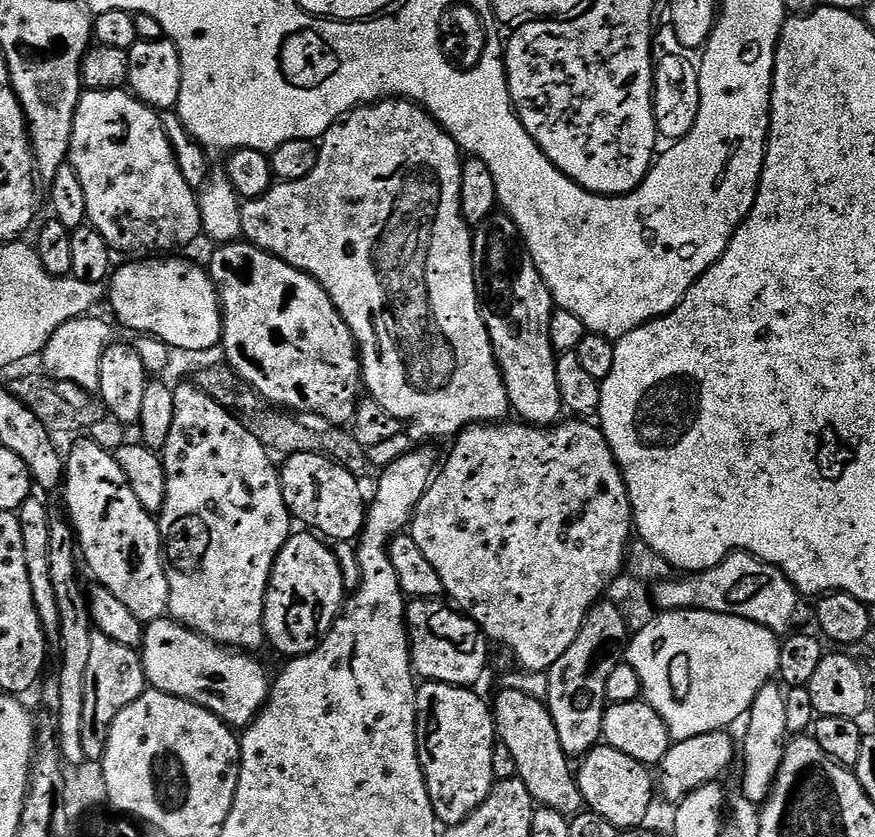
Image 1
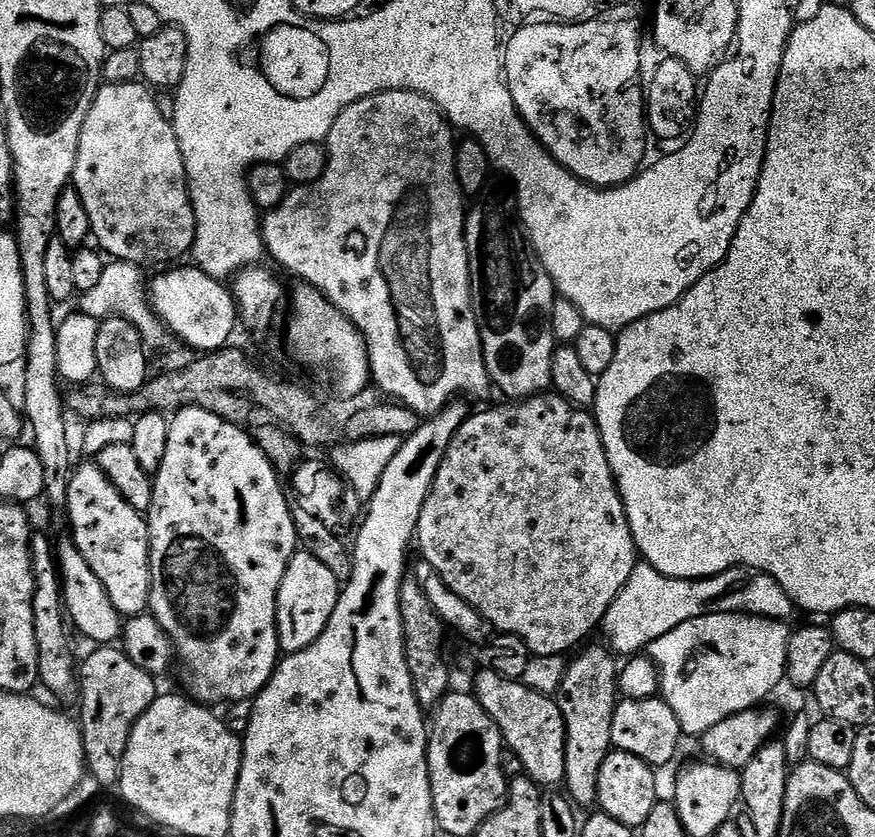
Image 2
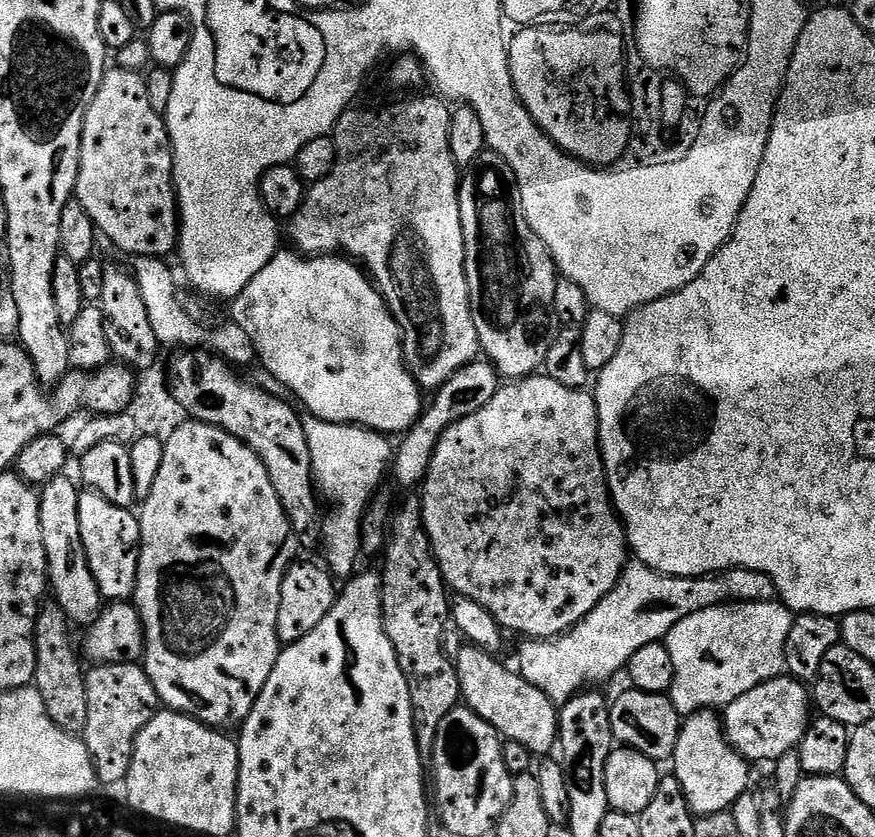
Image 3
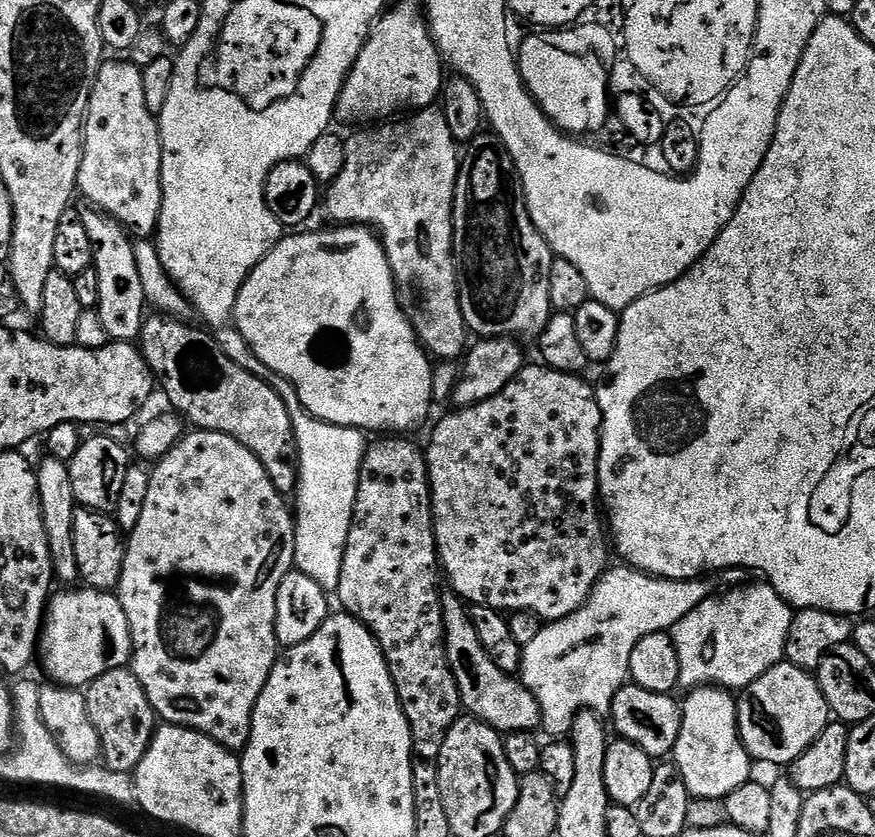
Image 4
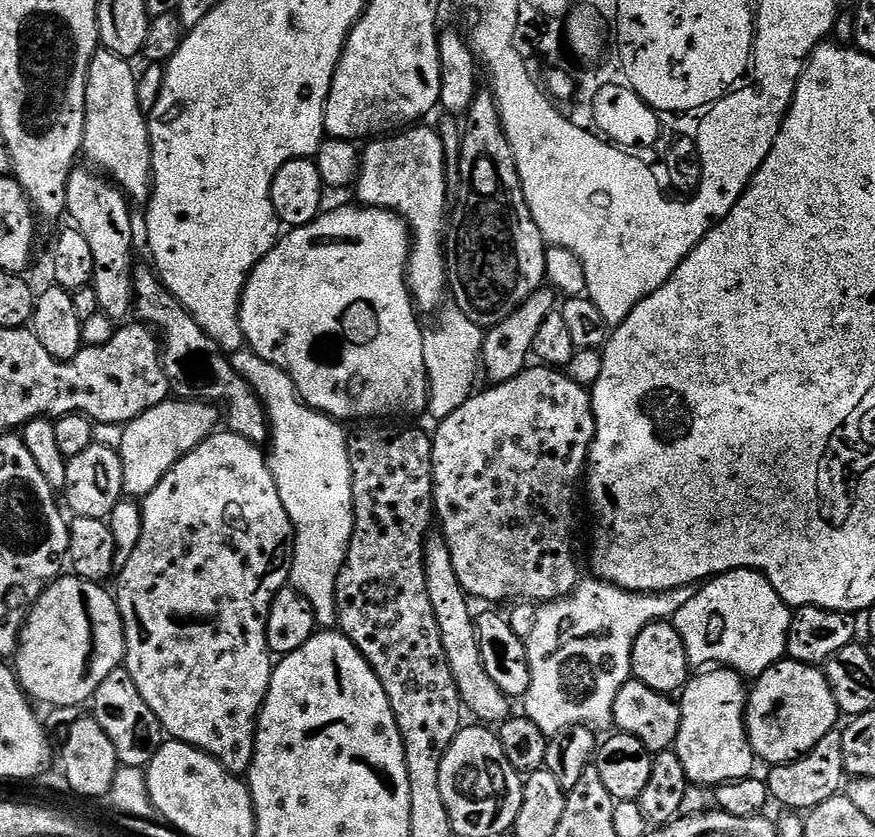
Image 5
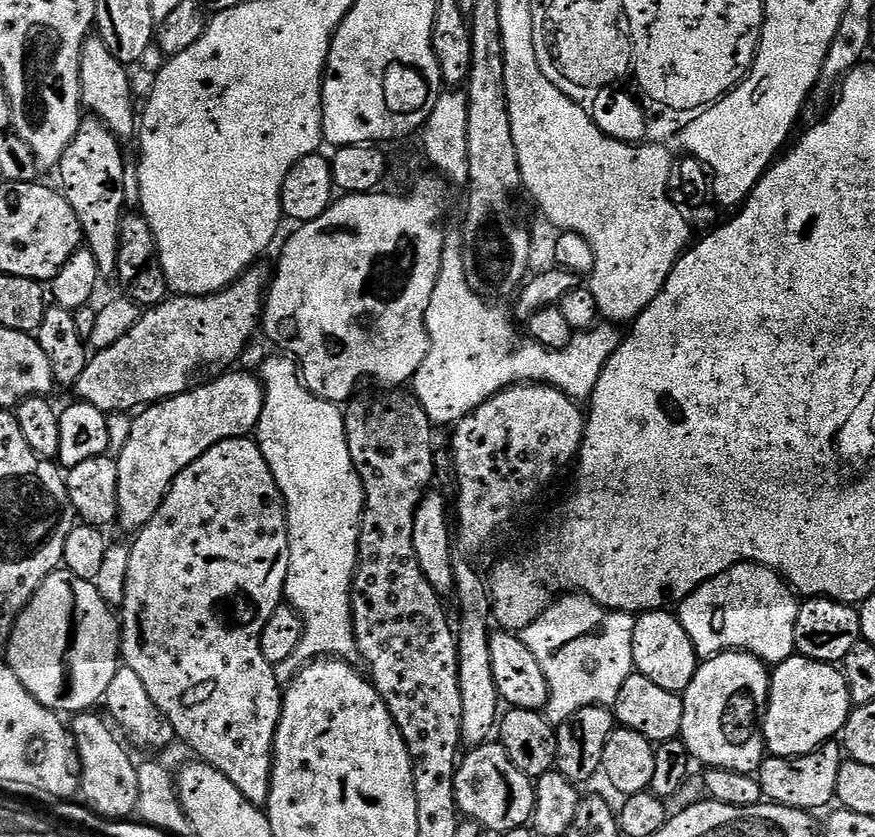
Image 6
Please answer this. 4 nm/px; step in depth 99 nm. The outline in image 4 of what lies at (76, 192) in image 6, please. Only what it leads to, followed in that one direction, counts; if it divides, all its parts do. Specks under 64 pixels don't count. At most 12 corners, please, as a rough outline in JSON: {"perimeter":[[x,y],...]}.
{"perimeter":[[79,209],[108,340],[139,341],[146,315],[133,237]]}

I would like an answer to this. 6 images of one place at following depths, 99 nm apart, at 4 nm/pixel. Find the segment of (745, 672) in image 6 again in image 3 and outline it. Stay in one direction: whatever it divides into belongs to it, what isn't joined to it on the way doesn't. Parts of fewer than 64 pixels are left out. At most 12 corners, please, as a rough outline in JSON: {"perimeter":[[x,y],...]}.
{"perimeter":[[715,711],[683,721],[670,761],[696,816],[749,791]]}

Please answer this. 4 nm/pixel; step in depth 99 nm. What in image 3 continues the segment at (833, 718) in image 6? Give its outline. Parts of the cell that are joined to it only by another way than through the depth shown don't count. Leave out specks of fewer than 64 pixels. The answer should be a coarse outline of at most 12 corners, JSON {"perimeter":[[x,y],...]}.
{"perimeter":[[781,674],[723,709],[724,734],[749,762],[797,751],[810,692]]}

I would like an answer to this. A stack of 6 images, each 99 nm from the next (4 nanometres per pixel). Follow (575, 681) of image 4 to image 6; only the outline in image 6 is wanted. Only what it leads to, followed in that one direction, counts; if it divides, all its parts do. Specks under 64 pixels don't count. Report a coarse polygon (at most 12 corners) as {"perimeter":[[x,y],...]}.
{"perimeter":[[583,594],[522,633],[553,725],[615,705],[634,672],[633,613]]}

